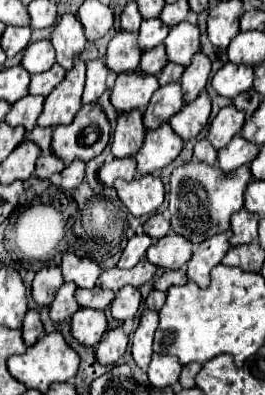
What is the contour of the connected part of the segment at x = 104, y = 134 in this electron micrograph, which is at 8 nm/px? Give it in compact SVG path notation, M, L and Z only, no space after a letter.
M99 103L83 105L73 123L59 125L53 133L53 155L57 155L65 165L81 159L89 161L97 157L109 143L111 125Z

